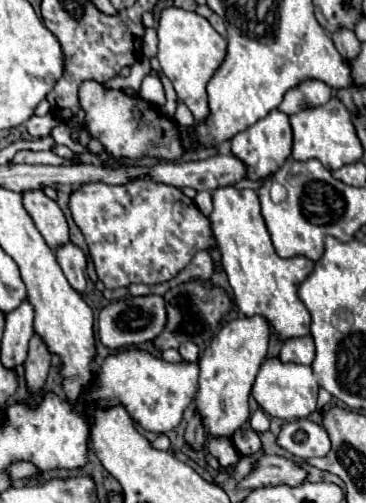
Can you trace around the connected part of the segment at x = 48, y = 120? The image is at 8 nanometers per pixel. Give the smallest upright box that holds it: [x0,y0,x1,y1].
[26,113,60,137]

